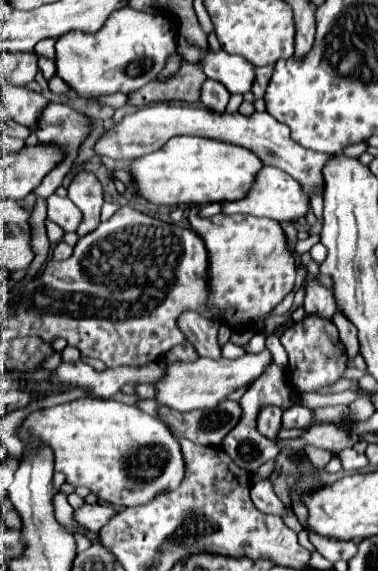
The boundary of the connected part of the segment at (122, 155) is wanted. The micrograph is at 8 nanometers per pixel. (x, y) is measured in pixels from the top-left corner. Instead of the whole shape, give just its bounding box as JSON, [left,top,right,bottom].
[95,103,331,195]

